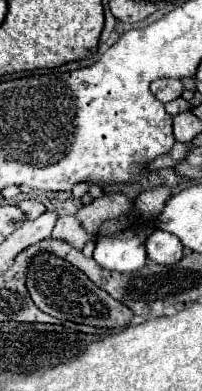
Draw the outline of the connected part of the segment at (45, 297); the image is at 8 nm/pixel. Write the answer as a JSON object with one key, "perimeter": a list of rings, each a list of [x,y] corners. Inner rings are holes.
{"perimeter":[[[39,252],[31,258],[27,266],[25,286],[35,306],[59,320],[71,320],[77,324],[89,324],[99,328],[117,328],[127,326],[133,316],[133,312],[127,306],[111,298],[105,290],[97,288],[85,274],[81,274],[81,270],[73,268],[69,262],[51,252]]]}

